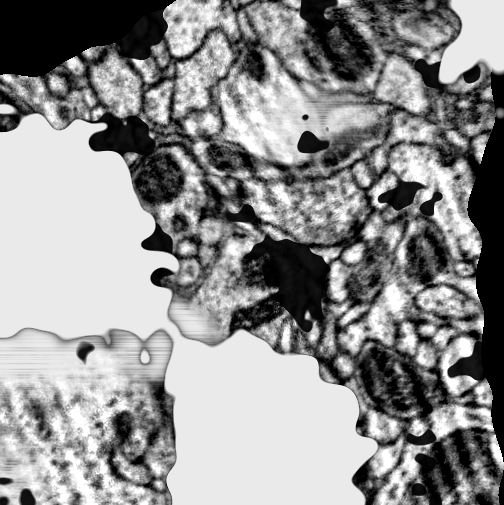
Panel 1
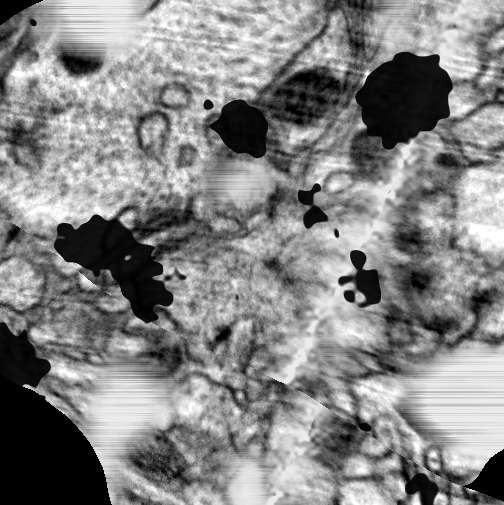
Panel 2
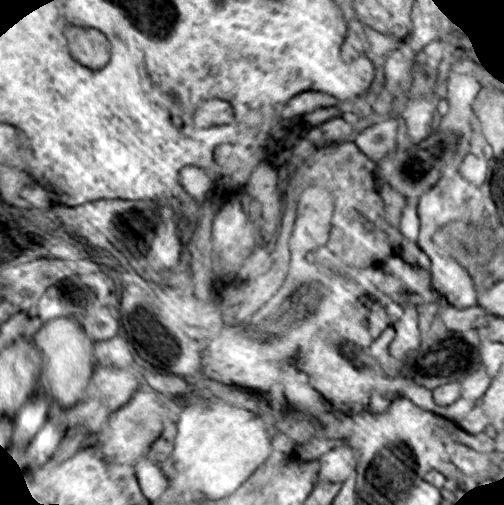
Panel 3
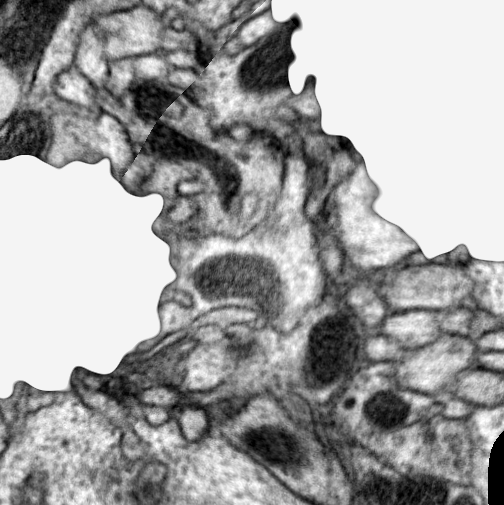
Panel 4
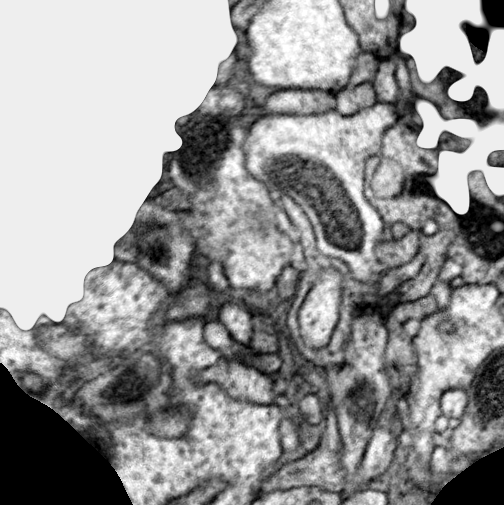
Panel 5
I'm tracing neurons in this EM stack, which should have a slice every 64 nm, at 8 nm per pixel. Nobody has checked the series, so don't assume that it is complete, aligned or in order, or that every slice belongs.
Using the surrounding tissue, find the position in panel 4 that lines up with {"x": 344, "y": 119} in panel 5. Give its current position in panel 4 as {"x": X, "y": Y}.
{"x": 302, "y": 215}

